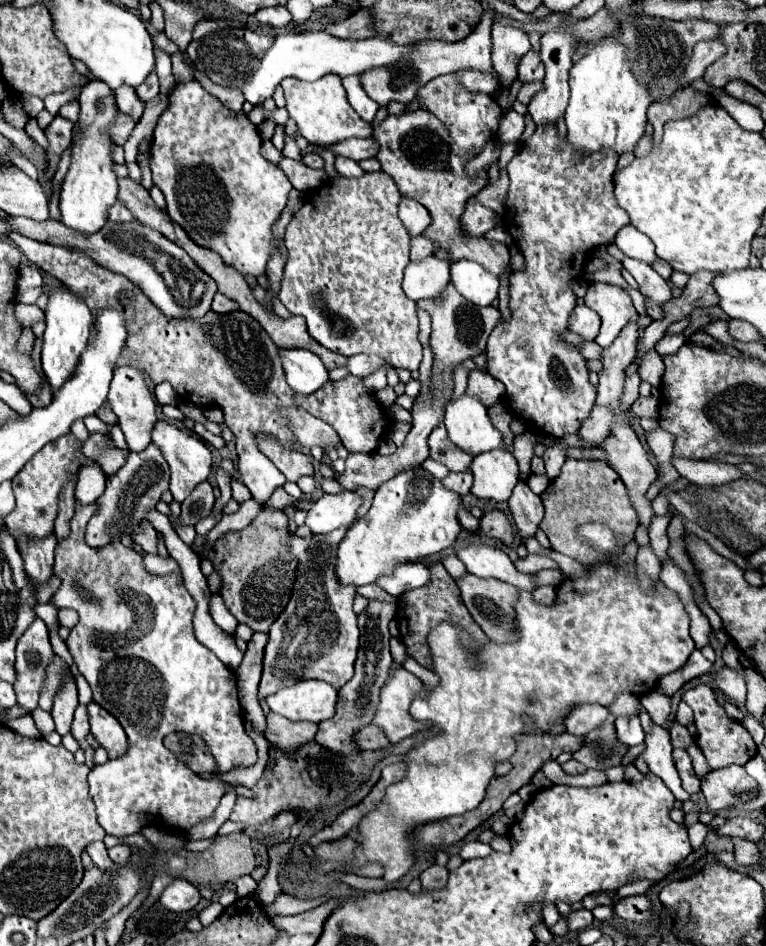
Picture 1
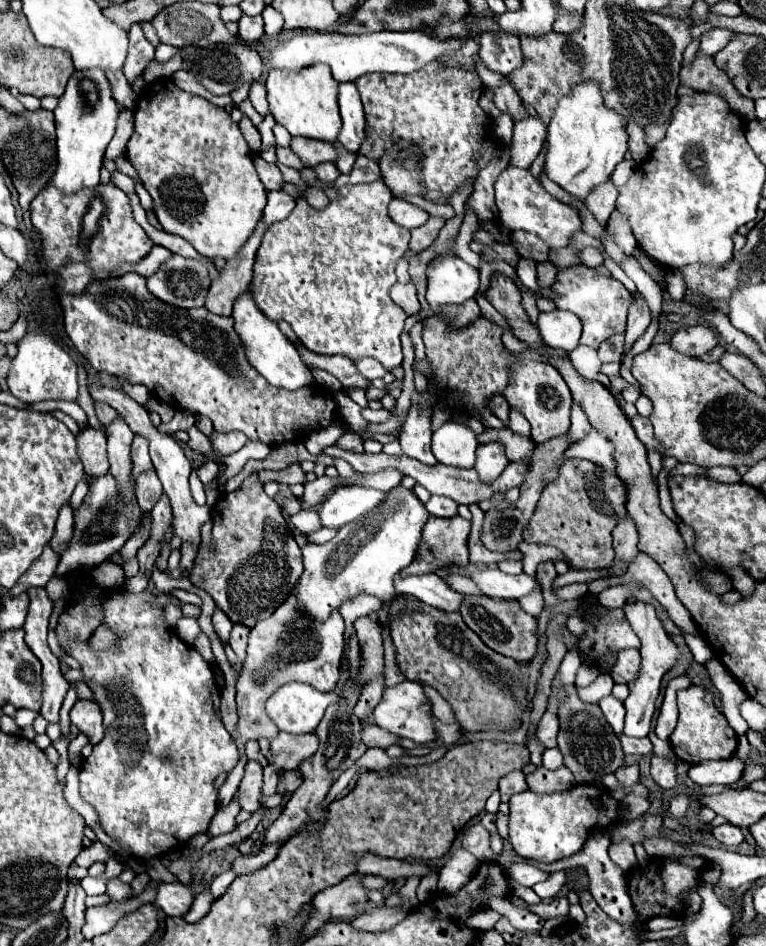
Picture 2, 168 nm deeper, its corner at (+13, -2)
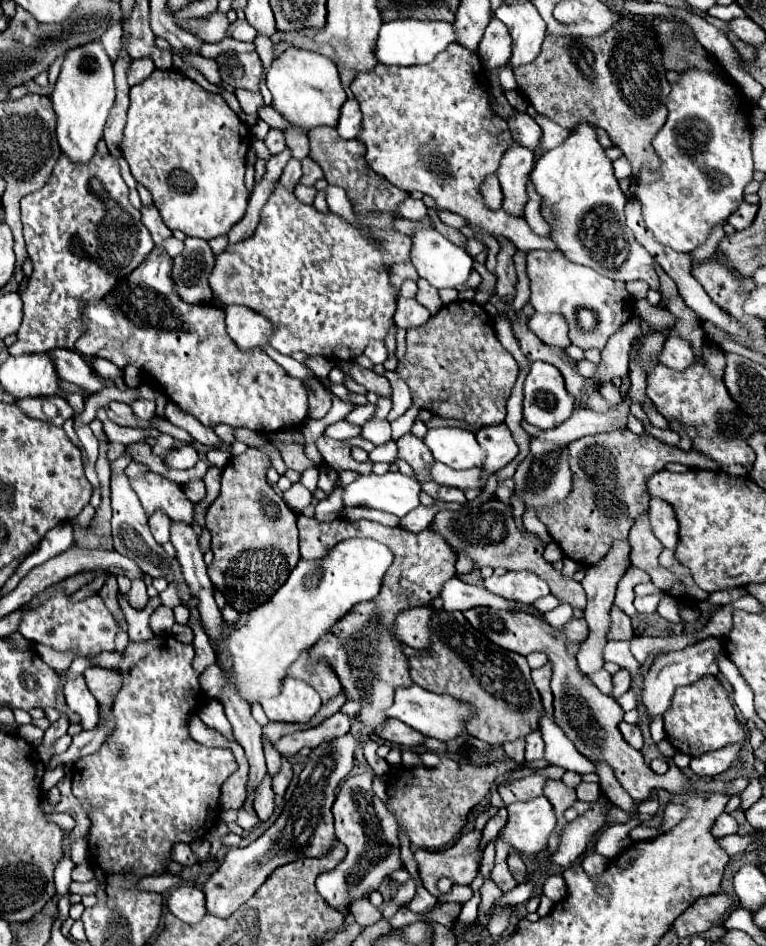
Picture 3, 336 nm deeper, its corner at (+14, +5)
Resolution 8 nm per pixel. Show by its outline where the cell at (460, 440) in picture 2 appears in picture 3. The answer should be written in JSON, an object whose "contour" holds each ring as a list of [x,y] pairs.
{"contour":[[[438,427],[430,429],[424,443],[432,451],[434,459],[452,469],[472,469],[482,467],[486,451],[478,445],[474,433],[458,427]]]}

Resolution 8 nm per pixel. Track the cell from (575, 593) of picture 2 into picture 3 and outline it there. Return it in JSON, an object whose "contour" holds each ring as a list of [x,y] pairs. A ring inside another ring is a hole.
{"contour":[[[508,571],[502,576],[492,575],[483,580],[484,587],[491,593],[500,595],[510,601],[520,601],[520,603],[534,603],[538,597],[544,597],[550,593],[548,583],[540,579],[533,572]],[[530,581],[536,583],[530,589]]]}

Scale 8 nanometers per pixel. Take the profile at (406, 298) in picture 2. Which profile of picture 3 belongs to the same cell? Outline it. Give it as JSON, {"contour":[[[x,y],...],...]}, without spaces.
{"contour":[[[398,299],[398,309],[394,313],[394,323],[398,329],[422,327],[430,319],[430,311],[416,299]]]}

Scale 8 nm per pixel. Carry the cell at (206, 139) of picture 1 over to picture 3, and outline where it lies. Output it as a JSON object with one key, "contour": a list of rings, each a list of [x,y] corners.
{"contour":[[[156,69],[146,81],[130,89],[130,109],[122,153],[134,179],[152,193],[156,209],[172,231],[178,229],[188,237],[200,237],[208,241],[226,235],[230,227],[242,219],[248,205],[244,171],[250,143],[250,127],[238,119],[222,95],[202,89],[198,83],[186,75],[180,75],[176,69]]]}

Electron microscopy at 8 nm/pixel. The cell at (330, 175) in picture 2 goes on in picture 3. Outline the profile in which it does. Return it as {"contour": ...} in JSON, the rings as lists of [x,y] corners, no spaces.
{"contour":[[[308,157],[302,161],[302,169],[304,169],[304,175],[300,177],[300,183],[302,185],[314,185],[318,179],[322,179],[322,169],[318,167],[318,163],[310,161]]]}

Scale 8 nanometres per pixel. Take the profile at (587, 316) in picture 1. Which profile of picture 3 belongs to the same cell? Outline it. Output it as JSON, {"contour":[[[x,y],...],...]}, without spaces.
{"contour":[[[534,313],[528,321],[530,331],[546,345],[566,349],[570,345],[566,321],[560,315],[538,315]]]}

